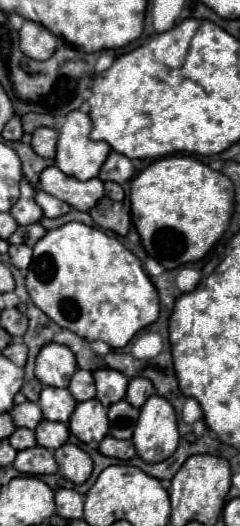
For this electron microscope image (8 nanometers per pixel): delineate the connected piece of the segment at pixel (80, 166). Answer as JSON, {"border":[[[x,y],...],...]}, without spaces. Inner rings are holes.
{"border":[[[72,111],[64,117],[64,125],[58,135],[56,167],[70,177],[88,181],[98,177],[104,159],[112,147],[104,141],[90,139],[92,121],[84,111]]]}

